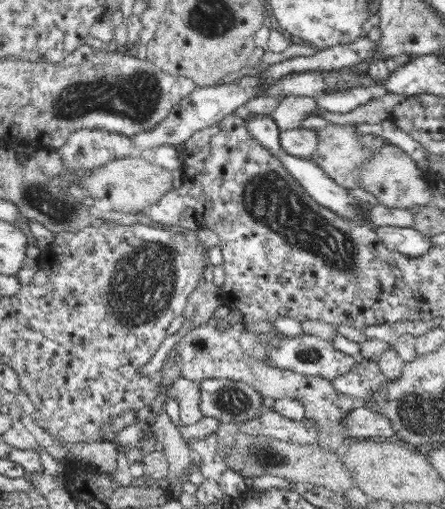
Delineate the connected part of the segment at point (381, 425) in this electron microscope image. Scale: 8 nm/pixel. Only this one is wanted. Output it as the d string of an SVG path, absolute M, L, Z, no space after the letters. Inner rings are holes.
M359 405L352 409L343 422L348 441L359 438L391 437L398 435L383 414L374 412L368 406Z

